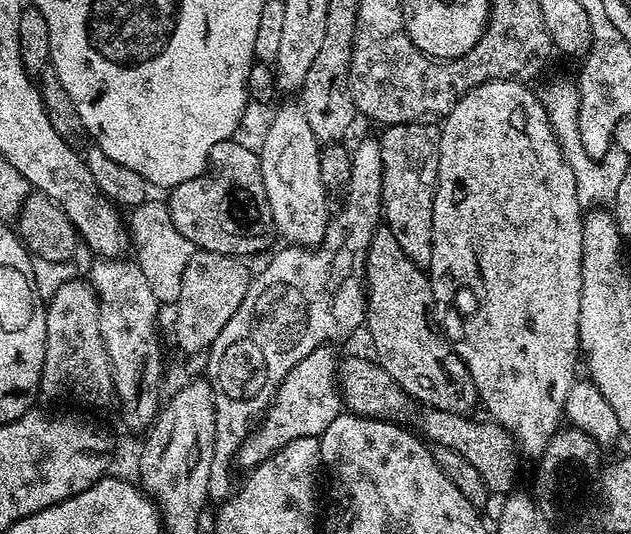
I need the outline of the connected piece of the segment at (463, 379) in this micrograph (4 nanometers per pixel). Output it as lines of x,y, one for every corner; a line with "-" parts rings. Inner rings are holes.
379,227
375,232
366,255
366,318
365,331
370,331
370,344
374,347
373,359
387,374
419,404
427,408
470,414
473,408
479,407
478,391
474,385
468,366
461,360
452,344
445,340
434,329
432,319
434,308
432,286
427,273
404,250
400,250
400,242
391,234
389,227

